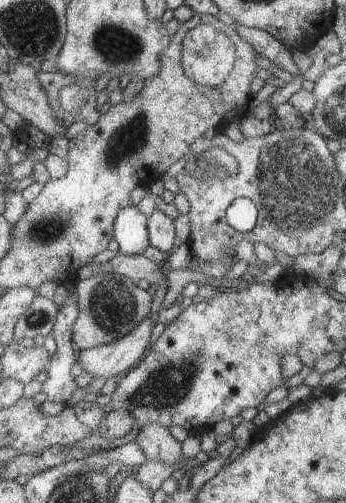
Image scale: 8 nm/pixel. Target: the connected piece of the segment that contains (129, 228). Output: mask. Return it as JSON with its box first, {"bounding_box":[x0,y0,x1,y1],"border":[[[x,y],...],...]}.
{"bounding_box":[113,206,148,255],"border":[[[137,206],[123,207],[114,220],[113,238],[124,255],[143,255],[148,241],[148,216]]]}

